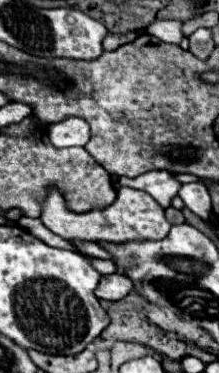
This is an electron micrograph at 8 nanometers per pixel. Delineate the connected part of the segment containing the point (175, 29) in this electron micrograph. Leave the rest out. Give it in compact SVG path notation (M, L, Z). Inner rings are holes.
M156 21L146 31L166 43L180 43L184 39L182 25L184 21Z

